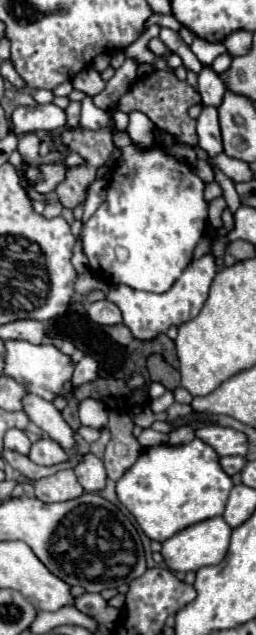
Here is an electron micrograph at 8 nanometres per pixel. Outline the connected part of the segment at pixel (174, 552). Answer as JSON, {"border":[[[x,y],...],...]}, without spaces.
{"border":[[[213,517],[201,523],[195,523],[183,531],[179,531],[177,535],[169,537],[163,543],[163,557],[169,569],[173,571],[197,571],[205,565],[219,565],[225,559],[225,553],[229,549],[229,537],[231,537],[231,527],[225,523],[223,517]]]}

